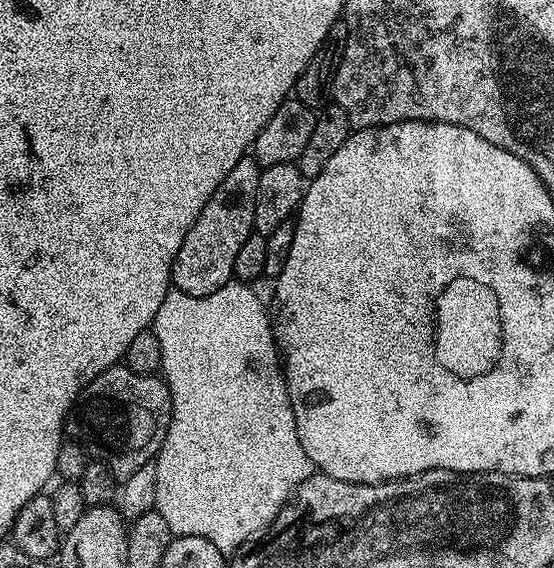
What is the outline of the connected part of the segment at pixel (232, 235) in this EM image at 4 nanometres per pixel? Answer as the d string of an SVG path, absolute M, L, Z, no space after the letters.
M229 186L219 187L216 194L204 205L200 217L188 229L184 245L180 245L178 256L172 268L172 283L177 290L192 297L204 297L216 293L225 283L235 278L233 265L236 253L248 241L254 231L254 205L249 194L241 195L238 191L229 191Z

